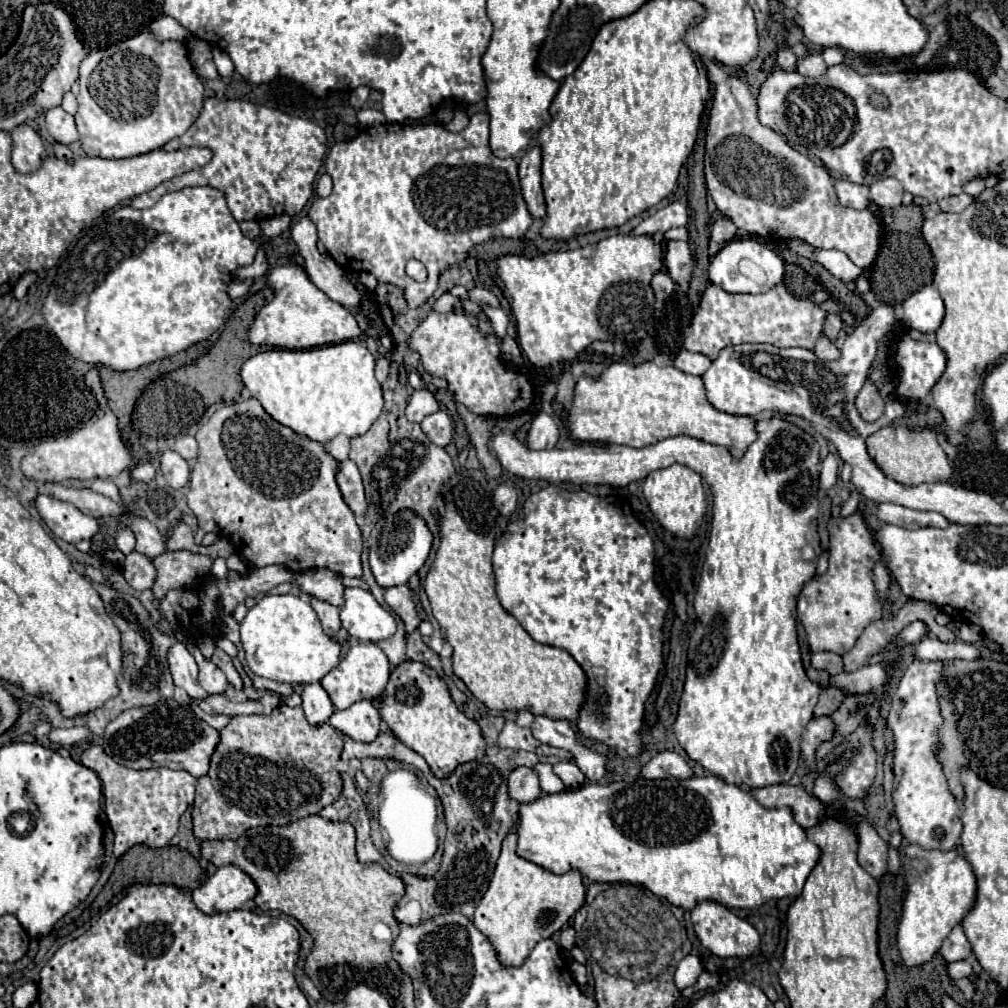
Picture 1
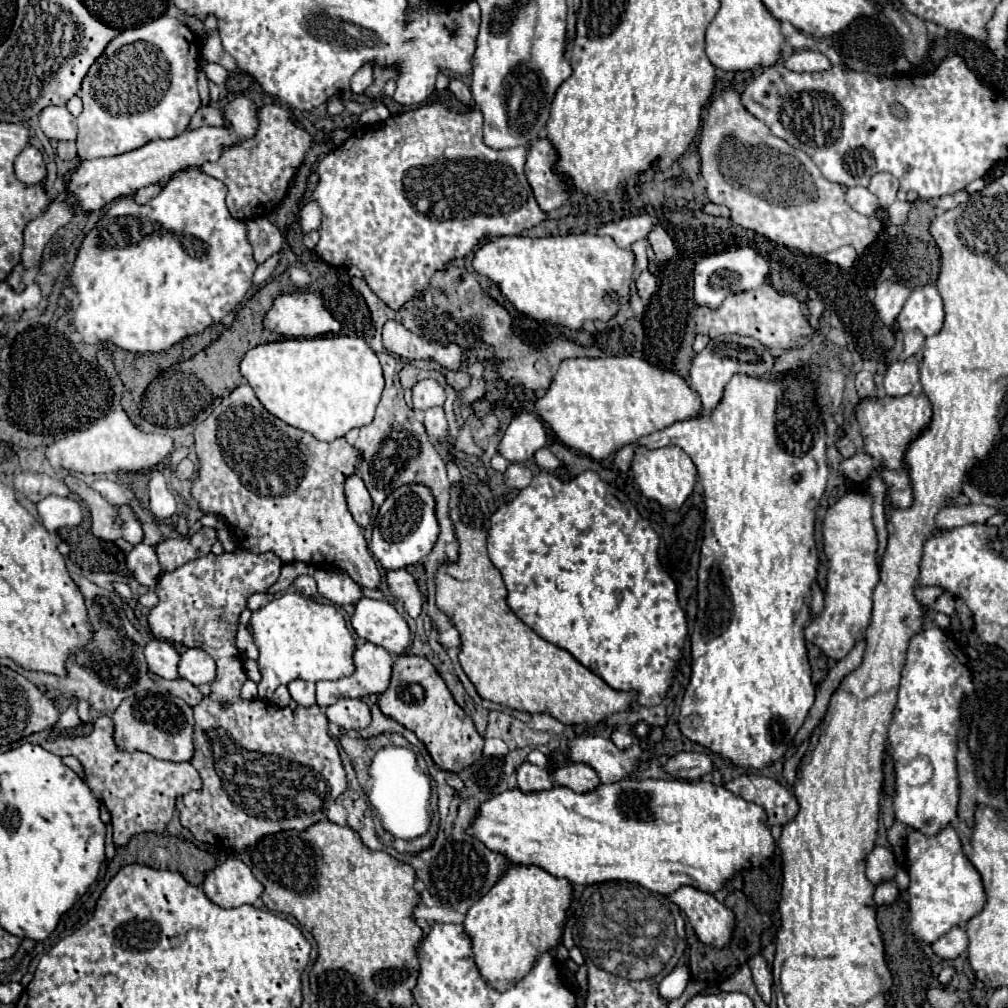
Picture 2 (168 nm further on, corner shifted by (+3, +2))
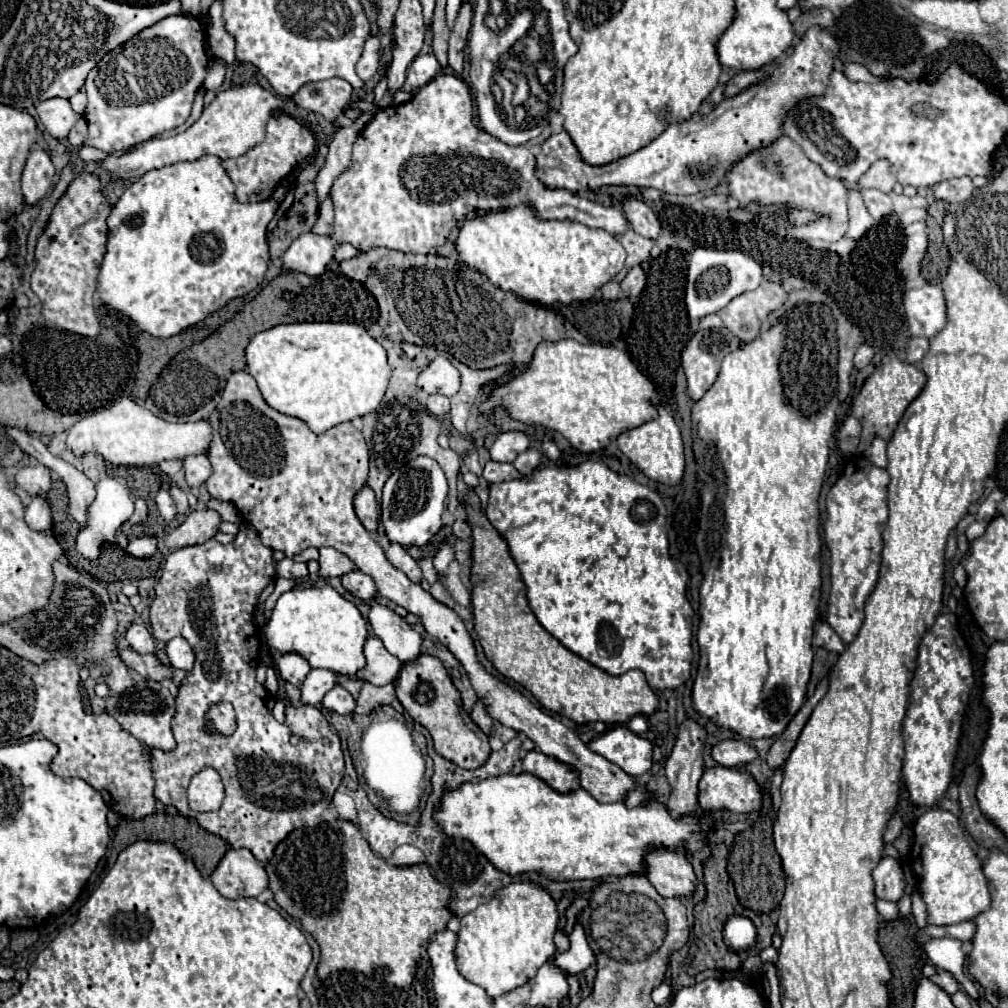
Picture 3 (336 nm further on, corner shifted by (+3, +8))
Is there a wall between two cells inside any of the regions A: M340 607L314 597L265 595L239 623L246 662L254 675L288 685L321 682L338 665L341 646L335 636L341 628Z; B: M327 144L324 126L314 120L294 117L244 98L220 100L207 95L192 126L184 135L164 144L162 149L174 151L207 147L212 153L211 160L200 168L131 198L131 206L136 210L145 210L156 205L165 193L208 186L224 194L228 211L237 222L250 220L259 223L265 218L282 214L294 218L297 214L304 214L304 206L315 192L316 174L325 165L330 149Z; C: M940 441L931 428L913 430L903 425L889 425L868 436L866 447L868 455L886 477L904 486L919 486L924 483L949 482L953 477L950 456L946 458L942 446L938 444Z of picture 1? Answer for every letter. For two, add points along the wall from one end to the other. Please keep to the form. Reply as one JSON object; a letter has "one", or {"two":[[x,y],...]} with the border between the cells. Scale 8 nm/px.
{"A":{"two":[[308,598],[307,600],[319,619],[321,627],[334,639]]},"B":"one","C":"one"}

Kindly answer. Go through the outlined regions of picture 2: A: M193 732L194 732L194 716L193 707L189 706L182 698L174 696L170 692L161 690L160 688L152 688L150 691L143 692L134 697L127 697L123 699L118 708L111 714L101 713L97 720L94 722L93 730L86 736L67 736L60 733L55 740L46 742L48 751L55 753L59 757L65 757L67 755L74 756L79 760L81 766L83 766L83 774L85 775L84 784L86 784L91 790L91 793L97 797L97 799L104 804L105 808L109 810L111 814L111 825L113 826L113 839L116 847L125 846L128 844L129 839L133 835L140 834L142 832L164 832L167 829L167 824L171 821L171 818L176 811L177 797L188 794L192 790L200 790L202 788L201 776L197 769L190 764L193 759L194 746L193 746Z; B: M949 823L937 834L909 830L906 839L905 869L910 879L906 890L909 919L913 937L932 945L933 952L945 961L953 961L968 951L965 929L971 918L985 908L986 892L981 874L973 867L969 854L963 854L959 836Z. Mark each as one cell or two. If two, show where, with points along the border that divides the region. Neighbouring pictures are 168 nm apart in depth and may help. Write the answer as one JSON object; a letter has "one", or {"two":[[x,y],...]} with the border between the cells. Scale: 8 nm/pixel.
{"A":{"two":[[111,714],[113,739],[115,744],[122,750],[144,751],[166,761],[189,761]]},"B":{"two":[[964,928],[962,926],[953,927],[941,935],[932,945]]}}

